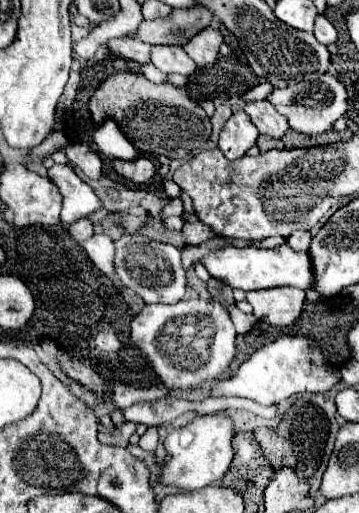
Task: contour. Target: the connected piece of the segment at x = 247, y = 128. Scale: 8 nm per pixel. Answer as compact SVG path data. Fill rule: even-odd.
M236 111L224 125L220 133L218 147L226 159L234 161L246 155L246 151L256 143L258 129L250 123L244 111Z

